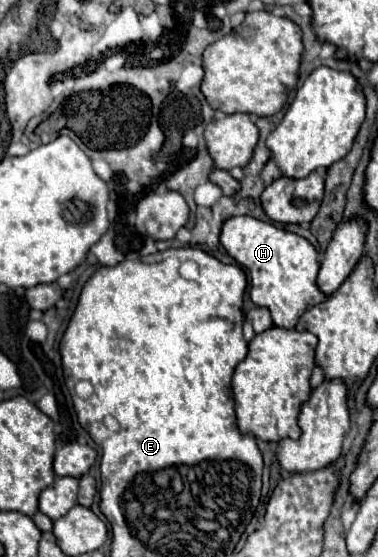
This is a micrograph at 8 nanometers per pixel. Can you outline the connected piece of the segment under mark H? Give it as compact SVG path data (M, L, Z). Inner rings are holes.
M234 216L224 222L220 242L248 272L252 302L266 306L276 326L294 328L308 308L326 300L326 294L316 284L320 270L318 252L306 238L252 216Z

